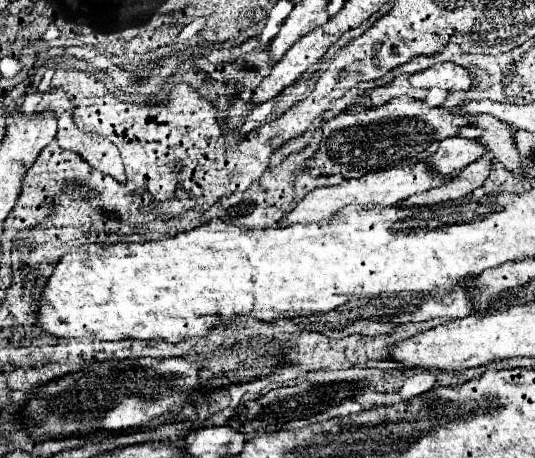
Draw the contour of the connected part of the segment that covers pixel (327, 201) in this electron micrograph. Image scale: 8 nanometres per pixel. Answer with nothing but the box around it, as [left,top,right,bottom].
[277,163,447,225]

